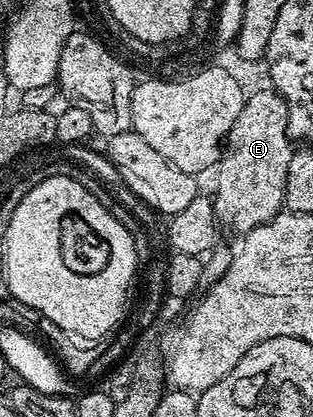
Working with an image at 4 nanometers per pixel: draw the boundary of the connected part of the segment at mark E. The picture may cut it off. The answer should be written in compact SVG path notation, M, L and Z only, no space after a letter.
M254 91L246 95L246 104L240 109L240 117L232 125L230 134L224 140L221 159L216 164L218 188L212 191L214 212L219 228L235 231L238 237L247 235L252 229L276 217L284 207L284 189L288 177L288 161L292 161L295 148L288 133L288 105L277 91Z

